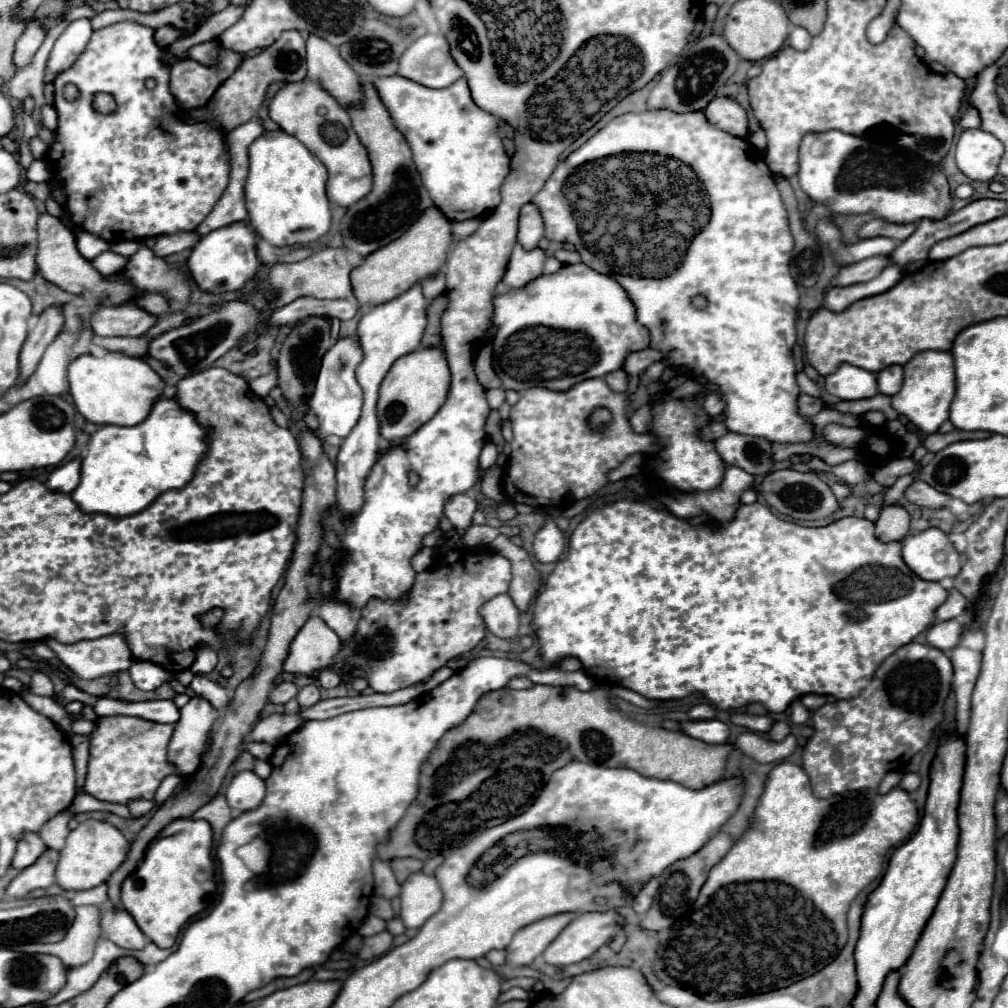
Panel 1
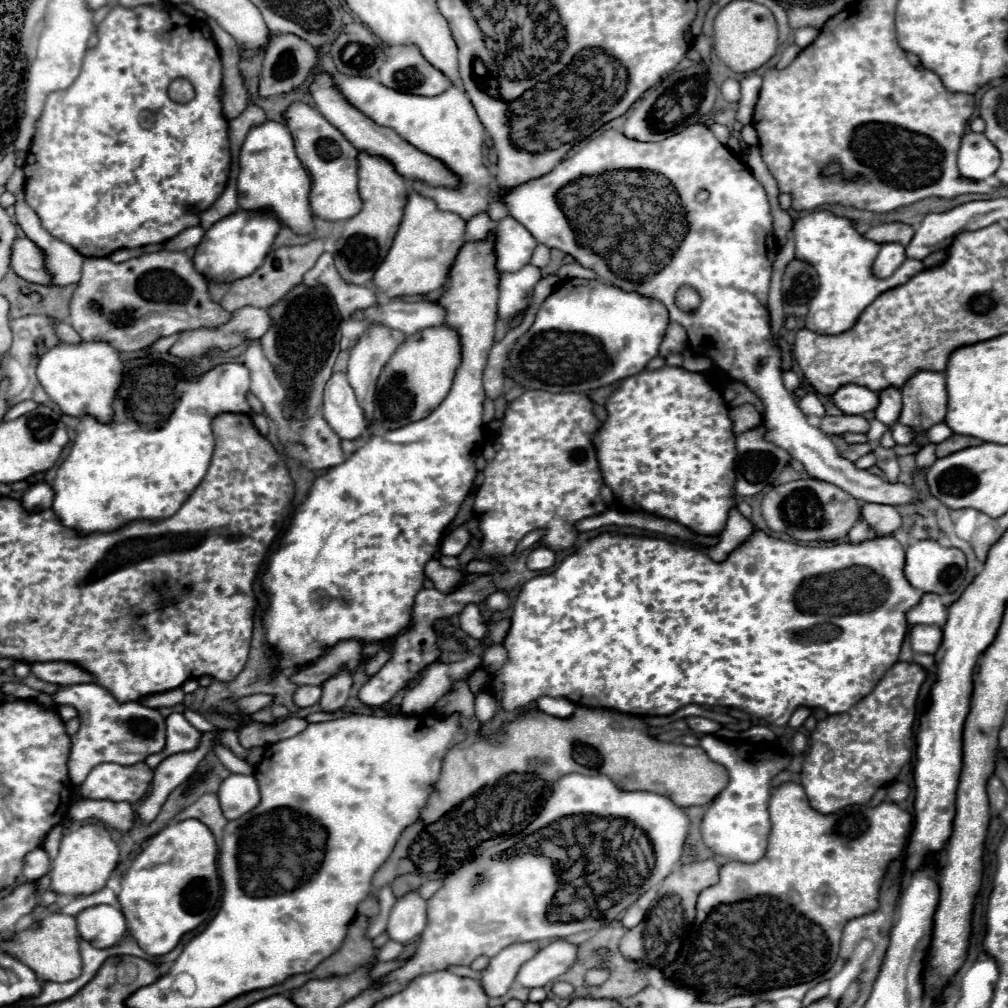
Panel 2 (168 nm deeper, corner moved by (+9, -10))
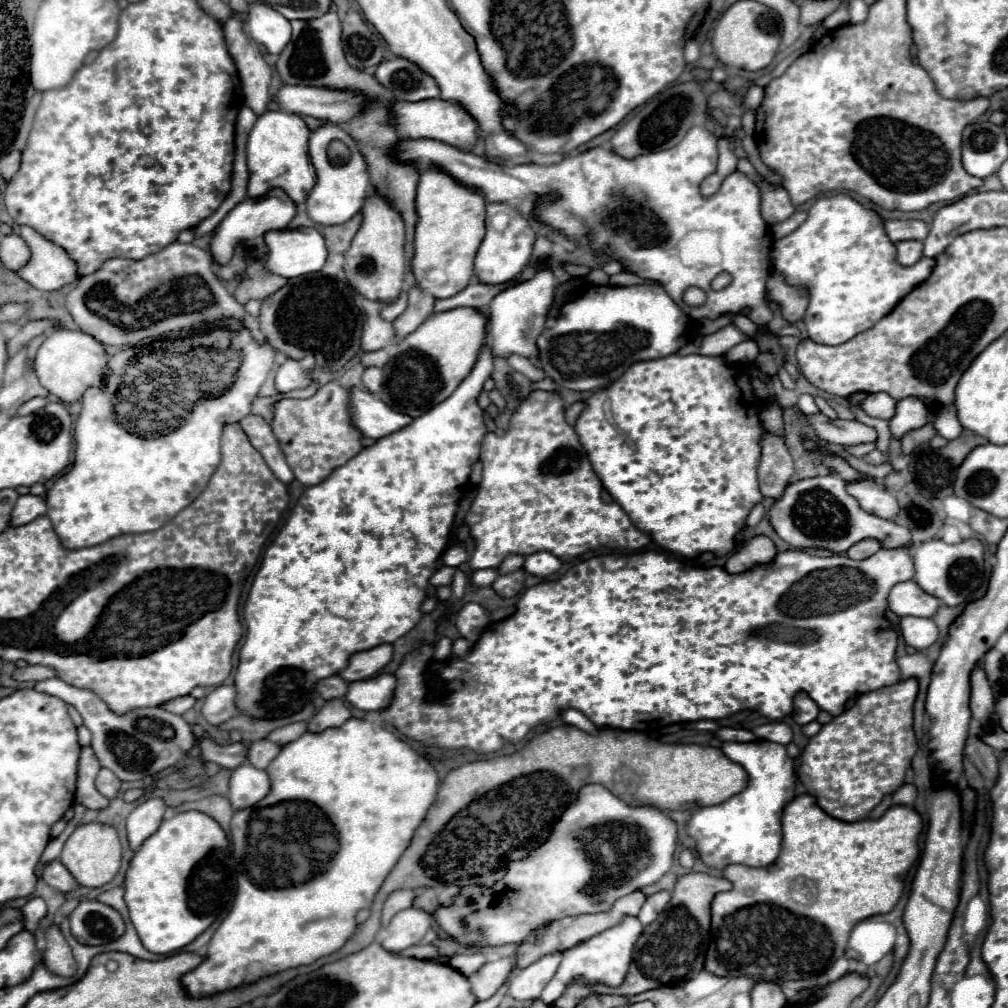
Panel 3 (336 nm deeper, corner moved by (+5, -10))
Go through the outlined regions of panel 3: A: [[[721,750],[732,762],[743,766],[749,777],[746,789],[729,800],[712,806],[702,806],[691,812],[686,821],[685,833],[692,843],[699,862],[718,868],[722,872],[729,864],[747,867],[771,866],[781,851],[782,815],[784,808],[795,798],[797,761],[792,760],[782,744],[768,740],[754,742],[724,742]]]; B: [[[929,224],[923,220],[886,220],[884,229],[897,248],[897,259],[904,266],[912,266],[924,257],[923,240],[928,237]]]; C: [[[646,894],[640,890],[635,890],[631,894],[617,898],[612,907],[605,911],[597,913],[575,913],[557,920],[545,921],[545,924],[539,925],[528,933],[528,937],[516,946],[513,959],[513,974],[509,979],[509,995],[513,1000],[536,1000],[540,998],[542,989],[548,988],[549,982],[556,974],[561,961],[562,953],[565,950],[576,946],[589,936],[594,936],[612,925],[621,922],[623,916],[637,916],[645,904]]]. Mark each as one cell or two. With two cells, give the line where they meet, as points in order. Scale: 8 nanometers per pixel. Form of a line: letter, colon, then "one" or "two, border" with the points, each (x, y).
A: one
B: two, border (922, 241), (904, 239), (895, 243)
C: two, border (561, 953), (555, 951), (543, 955), (513, 974)

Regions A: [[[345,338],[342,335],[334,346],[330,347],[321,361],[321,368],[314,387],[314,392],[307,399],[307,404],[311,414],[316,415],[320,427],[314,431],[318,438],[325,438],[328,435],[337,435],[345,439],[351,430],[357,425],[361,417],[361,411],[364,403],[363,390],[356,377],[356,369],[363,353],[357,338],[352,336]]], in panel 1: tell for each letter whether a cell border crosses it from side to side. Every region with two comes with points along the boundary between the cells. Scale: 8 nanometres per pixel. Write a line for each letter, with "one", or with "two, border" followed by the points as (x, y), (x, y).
A: one

